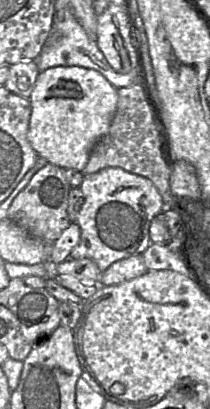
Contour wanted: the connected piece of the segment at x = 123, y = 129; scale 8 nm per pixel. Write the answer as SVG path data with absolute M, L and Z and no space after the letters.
M136 83L117 89L118 101L108 132L93 147L83 176L97 173L105 168L117 167L149 179L157 188L163 201L163 211L176 209L176 199L170 190L171 168L165 163L160 149L159 137L152 120L149 106L141 87Z

